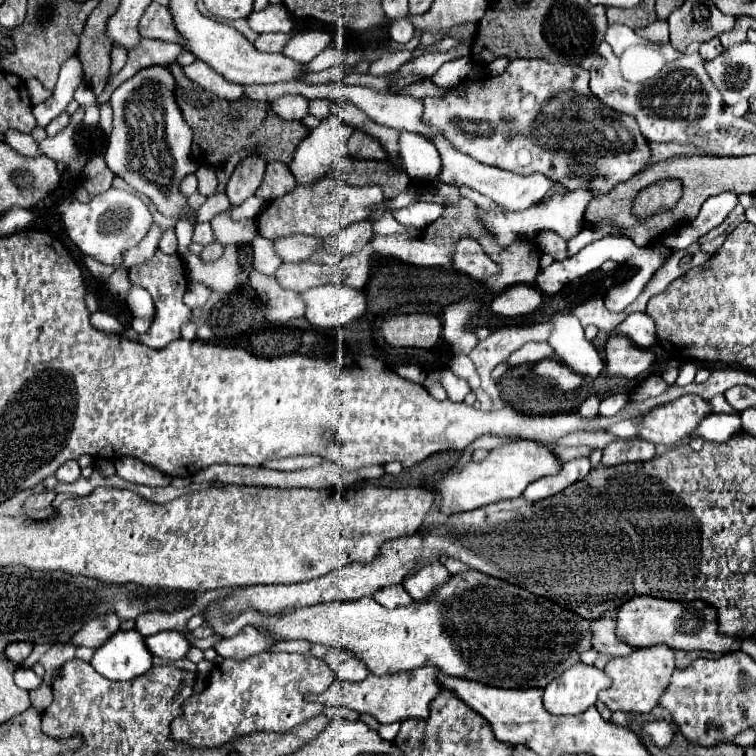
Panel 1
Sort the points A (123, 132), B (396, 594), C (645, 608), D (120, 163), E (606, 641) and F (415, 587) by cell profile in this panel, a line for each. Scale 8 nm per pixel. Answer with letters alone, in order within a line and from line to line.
A D
B
C
E
F

